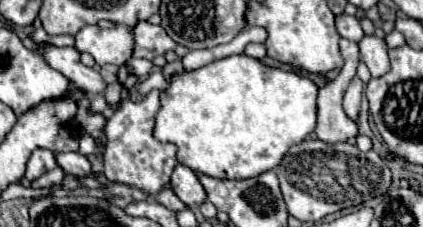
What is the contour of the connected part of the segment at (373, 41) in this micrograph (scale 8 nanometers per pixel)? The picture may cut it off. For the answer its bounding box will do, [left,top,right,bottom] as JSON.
[359,35,391,79]

